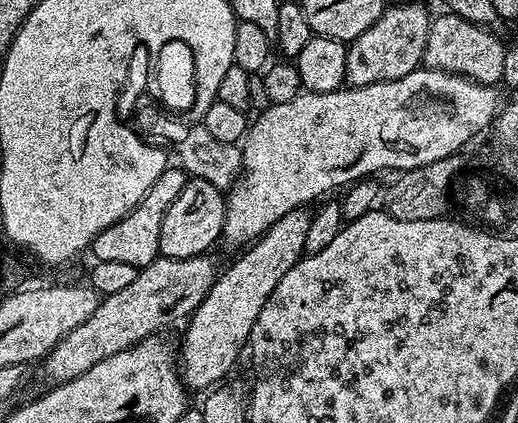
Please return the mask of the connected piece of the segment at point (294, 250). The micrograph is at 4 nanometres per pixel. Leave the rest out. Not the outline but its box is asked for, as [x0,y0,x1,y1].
[178,207,312,389]

